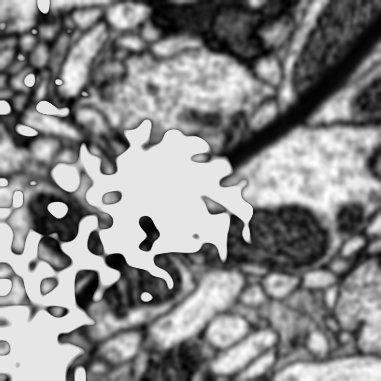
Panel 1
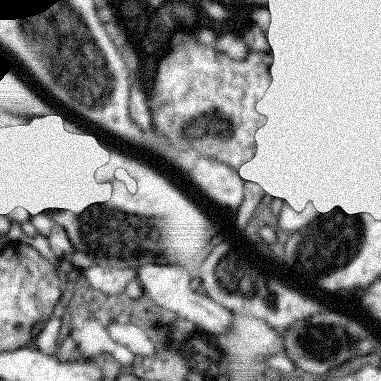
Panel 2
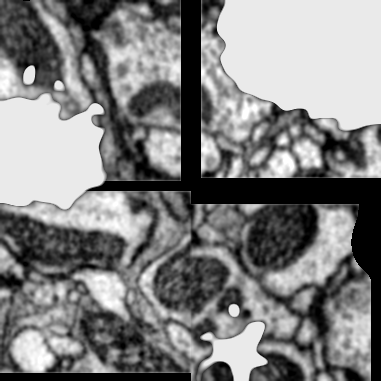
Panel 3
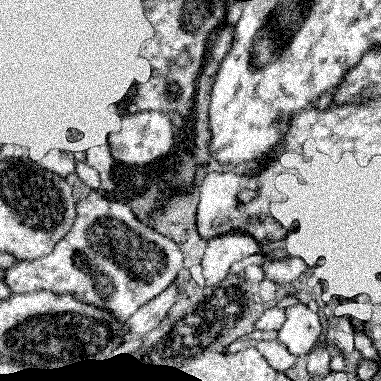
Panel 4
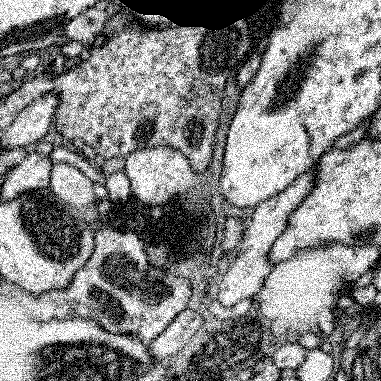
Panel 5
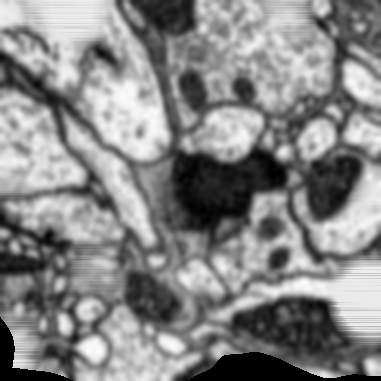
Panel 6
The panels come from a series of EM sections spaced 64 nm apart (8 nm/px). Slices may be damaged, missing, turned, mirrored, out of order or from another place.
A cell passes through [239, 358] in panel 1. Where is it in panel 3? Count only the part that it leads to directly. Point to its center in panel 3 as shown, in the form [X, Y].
[67, 347]

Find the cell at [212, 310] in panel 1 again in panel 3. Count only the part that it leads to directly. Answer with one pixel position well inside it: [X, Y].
[105, 286]

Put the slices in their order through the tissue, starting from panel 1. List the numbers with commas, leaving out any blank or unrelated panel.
1, 2, 3, 4, 5, 6

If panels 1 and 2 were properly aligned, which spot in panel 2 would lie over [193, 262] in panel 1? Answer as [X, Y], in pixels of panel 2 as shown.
[198, 262]

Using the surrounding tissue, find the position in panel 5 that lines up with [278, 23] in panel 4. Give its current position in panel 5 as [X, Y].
[300, 62]

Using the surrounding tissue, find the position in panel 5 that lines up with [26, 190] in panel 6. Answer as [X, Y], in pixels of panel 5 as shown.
[361, 235]

